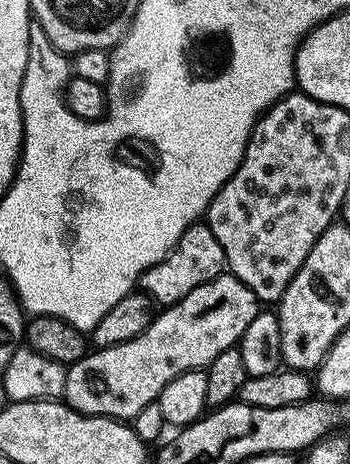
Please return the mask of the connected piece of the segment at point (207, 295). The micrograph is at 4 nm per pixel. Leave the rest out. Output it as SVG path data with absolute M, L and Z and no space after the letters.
M223 272L216 280L192 288L184 300L165 307L140 336L119 346L87 352L66 371L64 401L81 414L133 420L136 412L158 401L160 392L176 376L208 367L226 349L237 347L244 328L260 312L260 299L238 278Z

